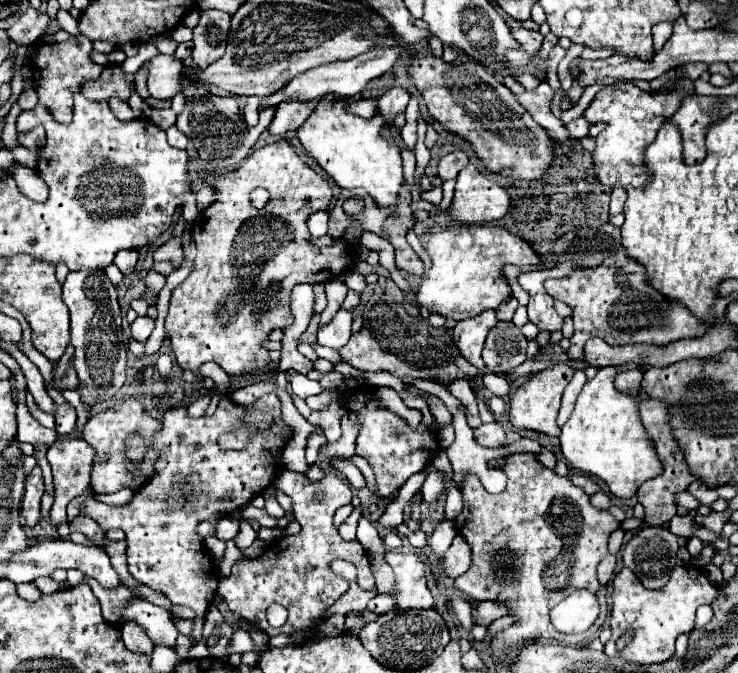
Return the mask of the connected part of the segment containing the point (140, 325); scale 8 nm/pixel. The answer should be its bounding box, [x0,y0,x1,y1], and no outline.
[131,317,155,343]

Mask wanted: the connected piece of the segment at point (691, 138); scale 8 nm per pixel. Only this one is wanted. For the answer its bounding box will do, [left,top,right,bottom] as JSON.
[669,95,719,163]

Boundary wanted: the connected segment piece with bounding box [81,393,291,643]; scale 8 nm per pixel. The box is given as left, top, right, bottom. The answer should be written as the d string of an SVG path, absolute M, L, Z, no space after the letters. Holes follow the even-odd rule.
M275 393L259 397L251 407L237 405L231 397L225 397L211 417L199 419L187 415L189 403L191 401L183 401L161 415L161 429L159 435L155 435L159 459L155 461L155 473L147 481L147 487L139 487L131 501L121 507L87 499L81 505L81 511L97 521L103 531L115 527L125 531L129 573L135 581L167 595L175 605L187 605L195 611L191 641L197 643L201 639L207 607L211 605L219 583L219 567L213 555L209 555L205 539L197 533L197 525L211 517L223 517L243 509L249 505L251 497L273 485L281 469L285 469L281 453L287 443L279 439L279 431L291 431L291 427L281 419L281 403ZM255 409L269 409L275 421L279 421L279 429L273 427L271 431L259 433L243 451L221 451L217 437Z

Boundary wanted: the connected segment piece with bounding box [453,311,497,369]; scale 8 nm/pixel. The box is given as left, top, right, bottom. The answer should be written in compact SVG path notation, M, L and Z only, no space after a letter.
M483 311L481 315L459 321L453 327L455 345L459 347L461 355L477 369L485 369L485 363L481 359L481 349L483 349L487 333L491 331L491 327L495 327L495 323L497 323L495 311Z

